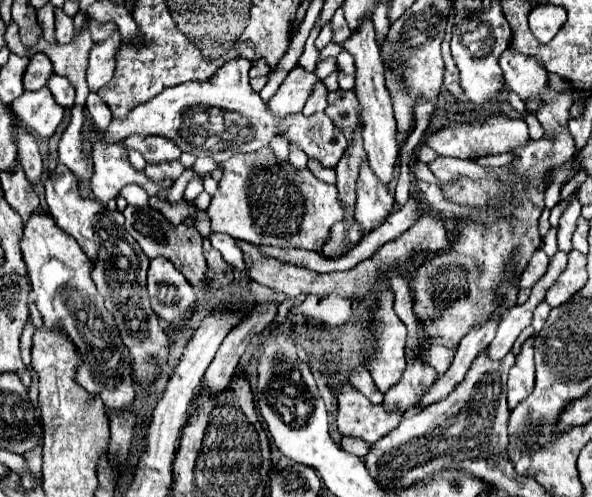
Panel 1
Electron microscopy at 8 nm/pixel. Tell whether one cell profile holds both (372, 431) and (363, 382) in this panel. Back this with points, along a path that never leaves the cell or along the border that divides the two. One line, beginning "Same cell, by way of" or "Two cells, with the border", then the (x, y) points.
Two cells, with the border (350, 383), (357, 390), (360, 390), (373, 404), (382, 405)

